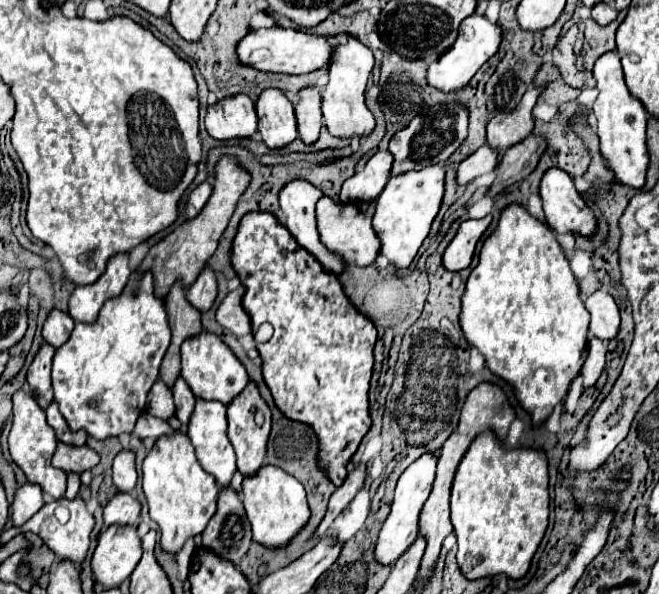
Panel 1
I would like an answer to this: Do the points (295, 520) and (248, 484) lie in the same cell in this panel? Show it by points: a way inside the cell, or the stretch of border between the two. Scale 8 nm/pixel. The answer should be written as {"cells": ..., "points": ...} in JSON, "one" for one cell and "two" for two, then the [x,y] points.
{"cells":"one","points":[[289,523],[251,499]]}

